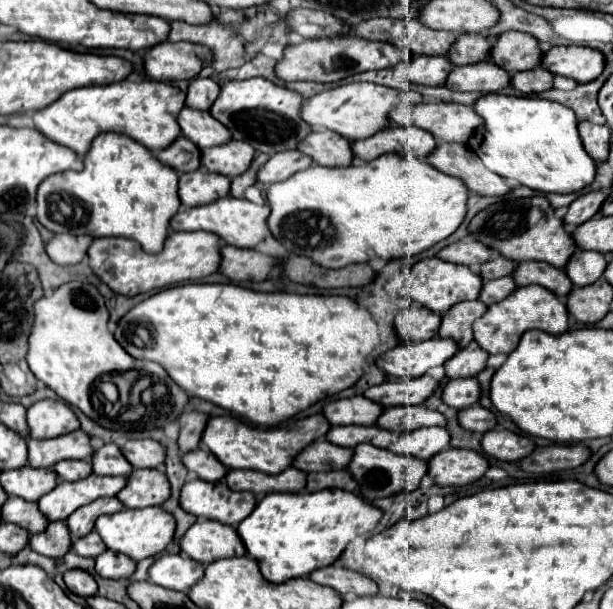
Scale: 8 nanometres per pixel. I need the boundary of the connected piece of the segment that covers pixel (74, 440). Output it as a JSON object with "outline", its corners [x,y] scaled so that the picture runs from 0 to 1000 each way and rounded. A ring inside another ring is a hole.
{"outline":[[[134,704],[91,721],[46,721],[46,757],[52,767],[85,767],[104,754],[147,754],[153,734]]]}

